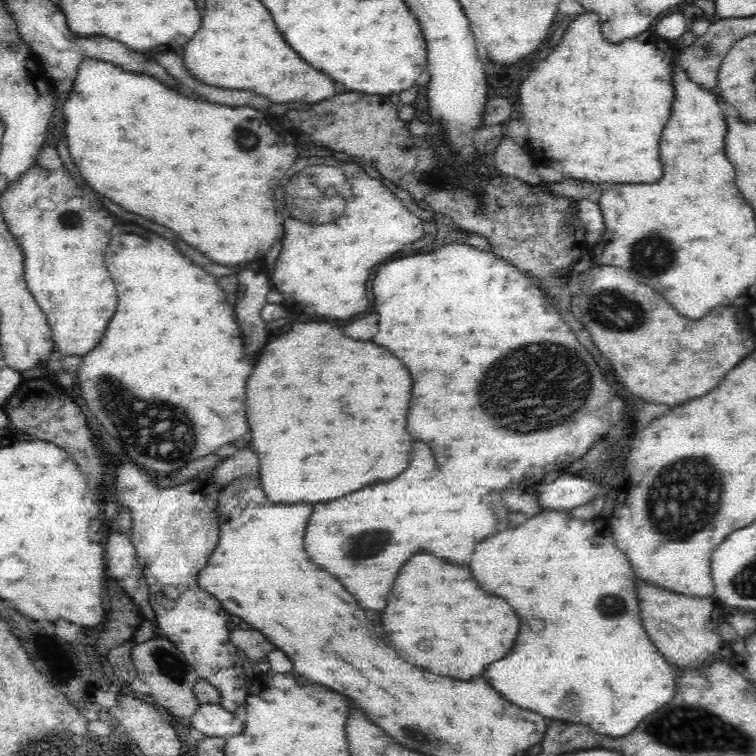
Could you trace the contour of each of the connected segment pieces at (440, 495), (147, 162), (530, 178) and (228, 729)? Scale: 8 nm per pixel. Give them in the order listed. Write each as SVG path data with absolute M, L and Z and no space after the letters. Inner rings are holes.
M414 442L410 466L400 478L362 488L314 508L304 532L306 552L314 564L332 572L352 592L360 608L384 610L386 596L408 556L428 552L462 566L470 562L480 538L508 526L508 510L498 494L482 488L458 496L450 494L440 480L430 448L424 442ZM430 486L440 486L440 492L430 492Z
M84 59L80 64L74 86L67 93L67 98L60 108L60 114L63 118L64 134L68 140L67 150L70 150L70 158L72 158L78 175L84 180L85 186L102 194L110 202L120 204L128 212L140 214L144 218L154 220L156 224L162 224L162 226L174 230L184 242L188 242L190 246L204 252L210 260L224 264L224 266L248 266L252 262L258 262L276 238L282 238L282 216L278 216L276 204L272 200L274 186L276 186L274 180L280 180L286 174L287 170L296 162L298 152L294 145L294 138L290 134L286 134L280 128L274 128L274 122L270 128L270 114L260 112L256 108L230 108L230 106L190 100L190 98L180 96L180 94L172 92L170 88L162 86L160 80L152 80L152 76L136 76L136 72L132 72L132 74L120 72L120 68L112 68L112 64L100 64L92 59ZM262 132L268 132L268 134L272 132L272 136L226 136L226 134L262 134Z
M504 133L495 150L495 166L502 175L520 179L528 184L541 184L528 148L524 149L514 138Z
M202 703L190 716L191 725L202 734L211 737L229 738L243 731L243 723L222 708L219 703Z

